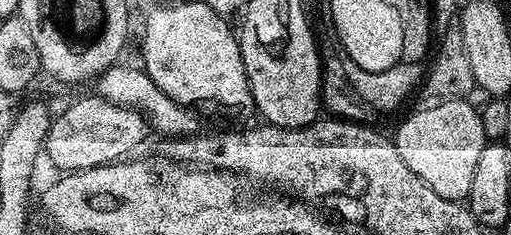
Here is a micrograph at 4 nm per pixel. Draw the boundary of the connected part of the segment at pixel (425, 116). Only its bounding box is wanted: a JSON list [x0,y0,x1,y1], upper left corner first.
[395,99,487,201]

